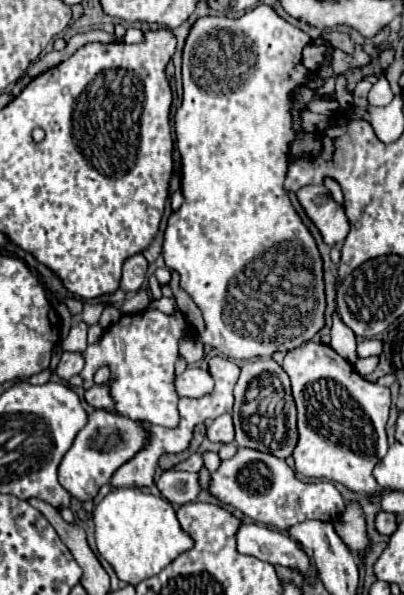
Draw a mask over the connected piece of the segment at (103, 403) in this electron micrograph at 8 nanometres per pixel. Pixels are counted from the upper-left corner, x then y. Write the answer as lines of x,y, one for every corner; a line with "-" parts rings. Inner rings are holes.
106,381
102,385
92,385
90,389
86,389
84,401
96,409
106,409
110,413
118,413
114,407
114,399
110,395
110,381

